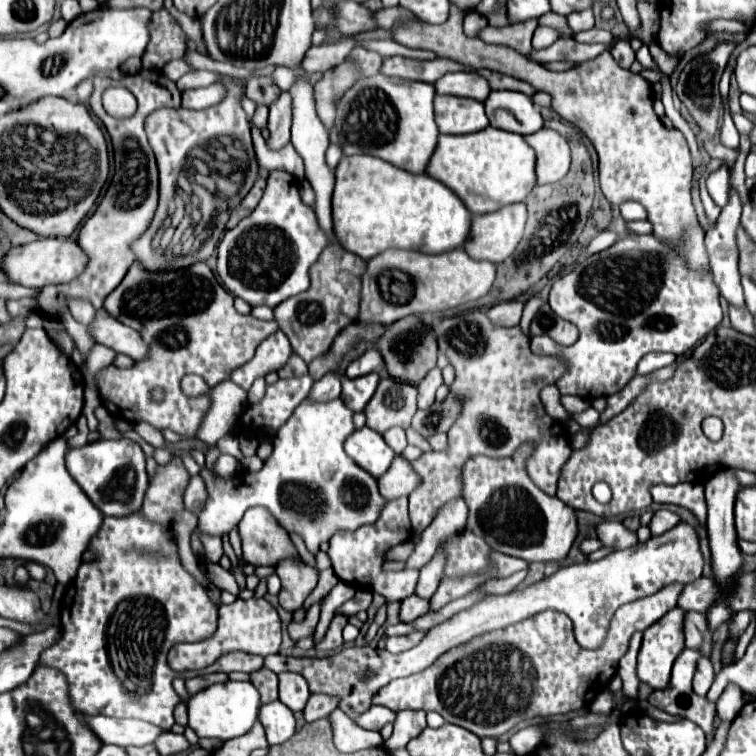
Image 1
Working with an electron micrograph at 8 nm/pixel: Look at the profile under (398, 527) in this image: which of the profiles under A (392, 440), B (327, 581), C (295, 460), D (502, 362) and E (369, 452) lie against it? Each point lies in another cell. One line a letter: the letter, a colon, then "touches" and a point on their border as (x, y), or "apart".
A: apart
B: touches (335, 573)
C: touches (360, 525)
D: touches (409, 516)
E: apart

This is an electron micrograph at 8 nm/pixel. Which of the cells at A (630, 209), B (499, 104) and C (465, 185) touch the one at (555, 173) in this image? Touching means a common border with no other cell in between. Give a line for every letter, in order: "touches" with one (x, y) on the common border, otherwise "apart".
A: apart
B: touches (533, 132)
C: touches (535, 158)

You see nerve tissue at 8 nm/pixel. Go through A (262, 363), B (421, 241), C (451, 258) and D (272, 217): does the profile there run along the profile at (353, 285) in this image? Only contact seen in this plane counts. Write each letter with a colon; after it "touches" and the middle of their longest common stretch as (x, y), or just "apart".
A: touches (287, 339)
B: touches (347, 250)
C: touches (360, 297)
D: touches (308, 275)

